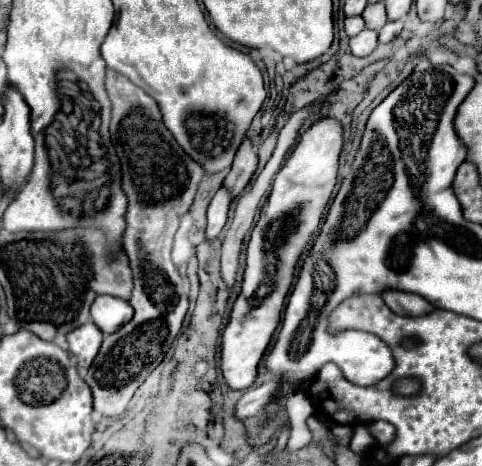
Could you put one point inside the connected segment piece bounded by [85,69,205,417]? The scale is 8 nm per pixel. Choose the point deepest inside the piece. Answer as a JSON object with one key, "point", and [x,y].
{"point":[160,180]}

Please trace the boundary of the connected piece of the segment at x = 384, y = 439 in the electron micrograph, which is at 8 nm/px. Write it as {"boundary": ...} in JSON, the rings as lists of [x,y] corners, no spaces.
{"boundary":[[[371,421],[371,423],[367,423],[367,429],[379,445],[385,445],[385,443],[393,441],[393,425],[389,425],[385,421]]]}

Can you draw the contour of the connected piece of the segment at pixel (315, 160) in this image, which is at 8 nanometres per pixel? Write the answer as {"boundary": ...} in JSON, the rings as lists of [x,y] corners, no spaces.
{"boundary":[[[335,119],[315,121],[301,137],[273,181],[271,195],[261,207],[261,217],[247,245],[247,265],[241,293],[233,303],[229,321],[221,333],[221,373],[229,389],[247,389],[257,377],[257,365],[275,333],[294,282],[295,265],[319,227],[325,205],[331,199],[337,159],[343,145],[343,129]]]}

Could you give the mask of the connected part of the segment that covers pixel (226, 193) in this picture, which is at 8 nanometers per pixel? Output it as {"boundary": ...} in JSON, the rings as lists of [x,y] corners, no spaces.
{"boundary":[[[221,187],[215,193],[215,197],[207,209],[207,239],[215,239],[221,233],[221,229],[225,227],[231,201],[233,201],[233,195],[227,187]]]}

